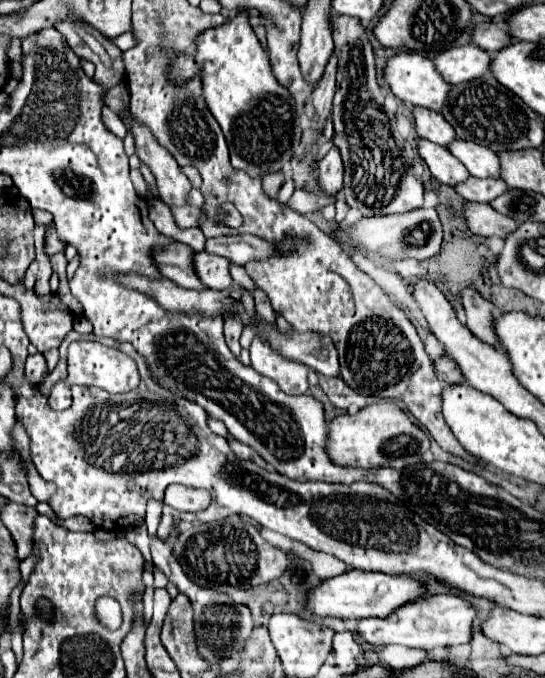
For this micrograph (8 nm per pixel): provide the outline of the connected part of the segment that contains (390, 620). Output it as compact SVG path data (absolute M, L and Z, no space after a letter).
M455 594L421 596L413 602L399 606L387 618L361 618L357 620L357 636L371 646L401 644L407 648L435 650L441 646L467 644L471 640L471 628L475 620L475 608Z

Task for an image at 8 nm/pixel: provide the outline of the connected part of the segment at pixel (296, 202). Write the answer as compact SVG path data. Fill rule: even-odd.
M296 189L288 201L291 209L300 214L320 211L327 221L335 220L335 202L329 204L329 195L309 194L301 189Z

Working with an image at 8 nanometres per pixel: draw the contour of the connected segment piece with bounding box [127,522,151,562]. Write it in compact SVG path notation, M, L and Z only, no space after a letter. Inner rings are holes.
M143 522L135 524L135 526L127 532L127 540L129 540L131 544L135 544L135 546L141 550L141 554L143 554L145 562L151 562L151 552L149 552L149 536L147 536L147 528L145 528L145 524L143 524Z

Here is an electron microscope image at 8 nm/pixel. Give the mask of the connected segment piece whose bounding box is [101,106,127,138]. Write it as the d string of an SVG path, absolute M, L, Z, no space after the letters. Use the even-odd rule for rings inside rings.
M104 106L102 108L101 118L103 118L103 124L107 126L109 132L113 132L113 134L119 136L119 138L125 138L127 128L125 128L125 124L121 122L121 118L119 118L113 110L109 110L107 106Z

